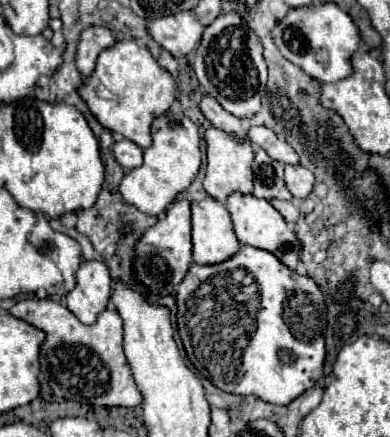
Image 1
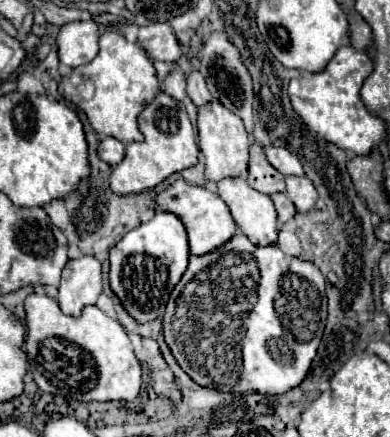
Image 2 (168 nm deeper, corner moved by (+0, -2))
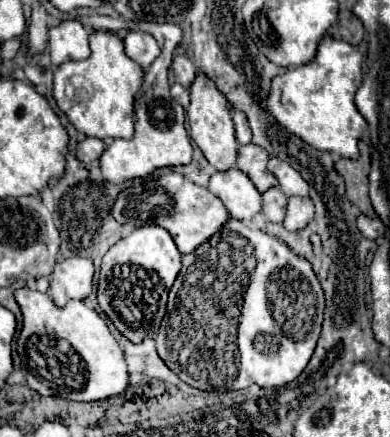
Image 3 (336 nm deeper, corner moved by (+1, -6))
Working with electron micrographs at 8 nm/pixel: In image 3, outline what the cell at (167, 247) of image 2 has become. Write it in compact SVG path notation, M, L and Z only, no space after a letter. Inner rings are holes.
M155 224L137 228L127 238L113 244L103 256L97 284L97 302L129 342L141 344L159 330L159 324L165 316L167 294L179 274L179 268L181 252L175 248L169 232Z

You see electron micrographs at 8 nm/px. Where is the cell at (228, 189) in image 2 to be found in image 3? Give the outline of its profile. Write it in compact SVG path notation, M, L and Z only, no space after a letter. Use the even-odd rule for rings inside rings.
M235 166L223 172L215 172L209 178L207 188L237 220L253 218L261 210L261 194L253 186L253 182Z

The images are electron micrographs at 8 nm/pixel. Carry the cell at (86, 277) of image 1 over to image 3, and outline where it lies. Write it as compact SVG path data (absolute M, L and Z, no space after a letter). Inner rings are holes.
M81 256L59 260L51 274L49 294L57 306L67 304L69 298L83 300L93 290L93 262Z

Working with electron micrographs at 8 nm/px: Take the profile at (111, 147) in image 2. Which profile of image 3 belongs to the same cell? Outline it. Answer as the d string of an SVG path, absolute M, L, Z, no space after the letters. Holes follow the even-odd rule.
M85 138L77 142L77 160L81 162L93 162L103 154L105 142L99 138Z

